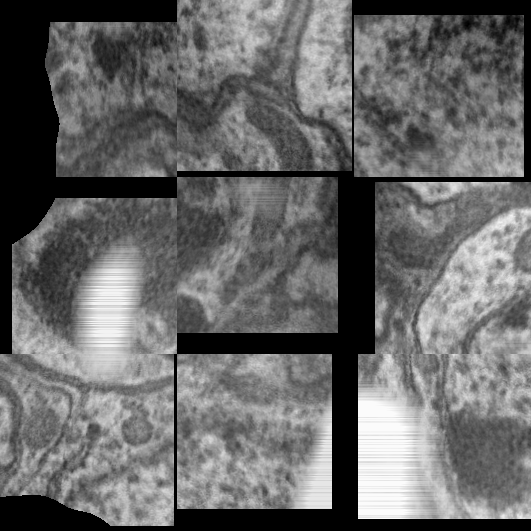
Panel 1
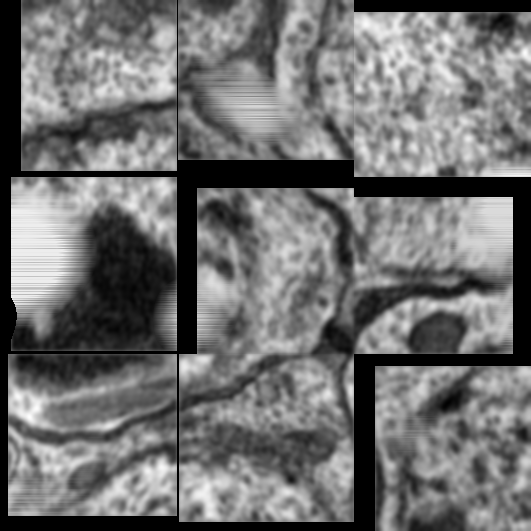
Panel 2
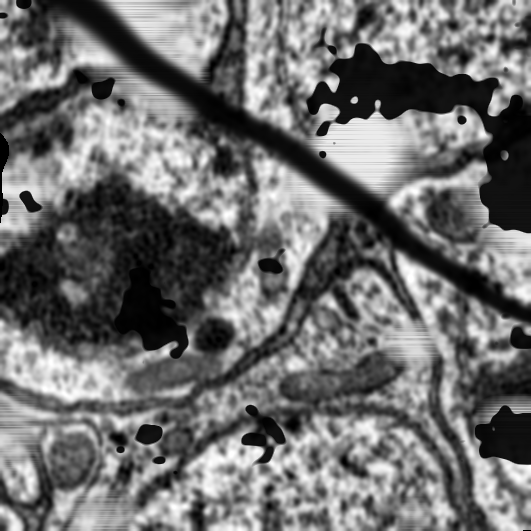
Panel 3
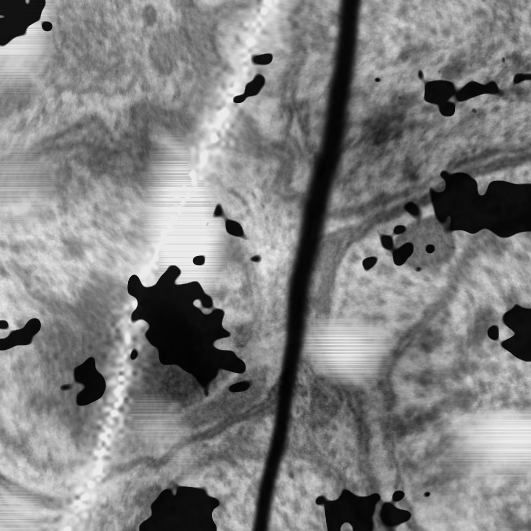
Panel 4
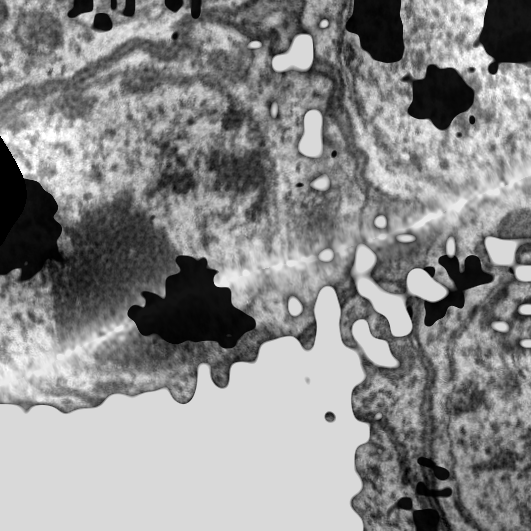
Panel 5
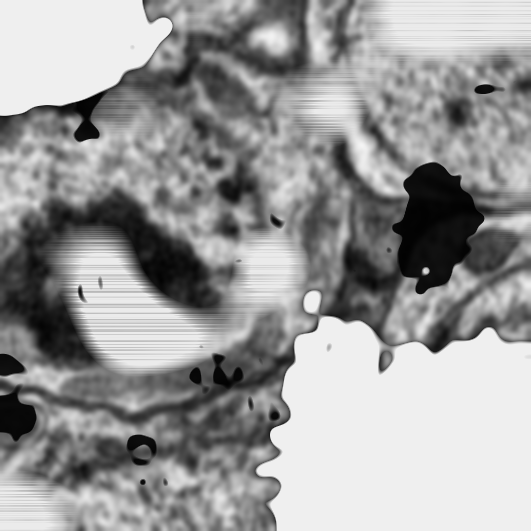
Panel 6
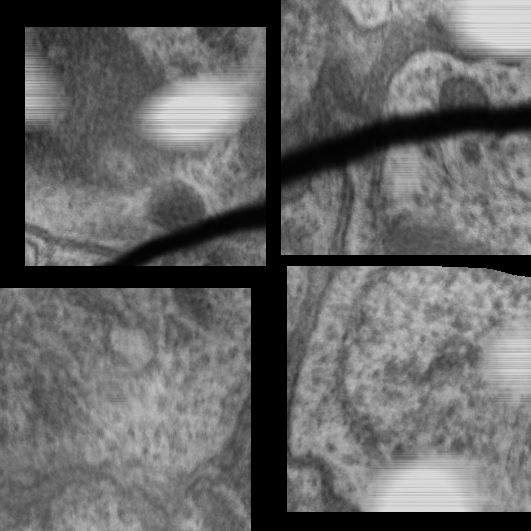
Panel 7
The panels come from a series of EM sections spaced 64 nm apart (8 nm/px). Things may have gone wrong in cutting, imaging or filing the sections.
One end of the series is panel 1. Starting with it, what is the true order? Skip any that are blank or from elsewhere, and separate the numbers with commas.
1, 7, 3, 2, 6, 4, 5

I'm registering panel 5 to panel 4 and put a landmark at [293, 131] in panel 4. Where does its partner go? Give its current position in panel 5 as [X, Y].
[339, 65]

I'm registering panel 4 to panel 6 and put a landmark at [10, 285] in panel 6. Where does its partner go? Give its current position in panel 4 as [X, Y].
[30, 384]

